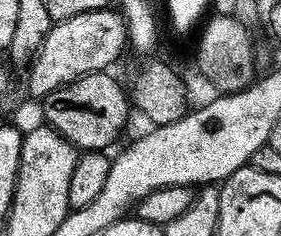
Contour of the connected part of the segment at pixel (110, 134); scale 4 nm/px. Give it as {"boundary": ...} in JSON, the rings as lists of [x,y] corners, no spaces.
{"boundary":[[[98,72],[95,74],[82,74],[79,80],[75,80],[71,84],[67,84],[63,88],[59,88],[55,92],[51,92],[50,94],[46,94],[43,99],[43,105],[45,105],[45,118],[44,121],[49,125],[53,130],[57,130],[59,132],[59,136],[63,136],[66,140],[72,144],[72,146],[77,147],[78,151],[81,152],[105,152],[110,148],[109,145],[112,144],[113,141],[116,140],[117,137],[121,134],[121,129],[124,128],[125,125],[129,122],[129,110],[131,114],[131,99],[127,93],[126,87],[123,85],[120,86],[119,83],[116,82],[115,79],[112,78],[112,73],[109,72]]]}

